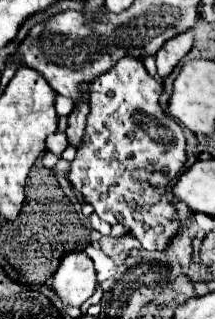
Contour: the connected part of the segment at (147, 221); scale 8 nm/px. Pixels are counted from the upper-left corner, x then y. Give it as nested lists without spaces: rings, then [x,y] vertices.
[[[125,55],[109,71],[99,75],[91,87],[91,111],[85,123],[85,135],[79,143],[77,157],[71,163],[69,181],[83,193],[85,203],[93,205],[95,213],[109,225],[121,223],[127,233],[135,235],[147,251],[163,251],[169,239],[179,231],[179,221],[173,205],[167,201],[167,191],[175,183],[183,167],[185,135],[183,129],[165,113],[159,103],[163,91],[159,79],[151,77],[141,59]]]

